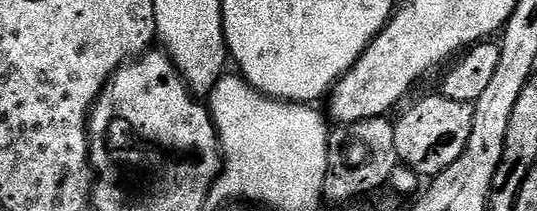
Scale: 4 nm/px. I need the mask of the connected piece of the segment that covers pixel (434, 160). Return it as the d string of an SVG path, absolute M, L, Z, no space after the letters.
M442 94L427 96L419 100L400 120L394 121L395 141L400 161L420 177L434 178L438 172L444 172L465 150L469 134L473 130L474 107L465 102L455 102Z

